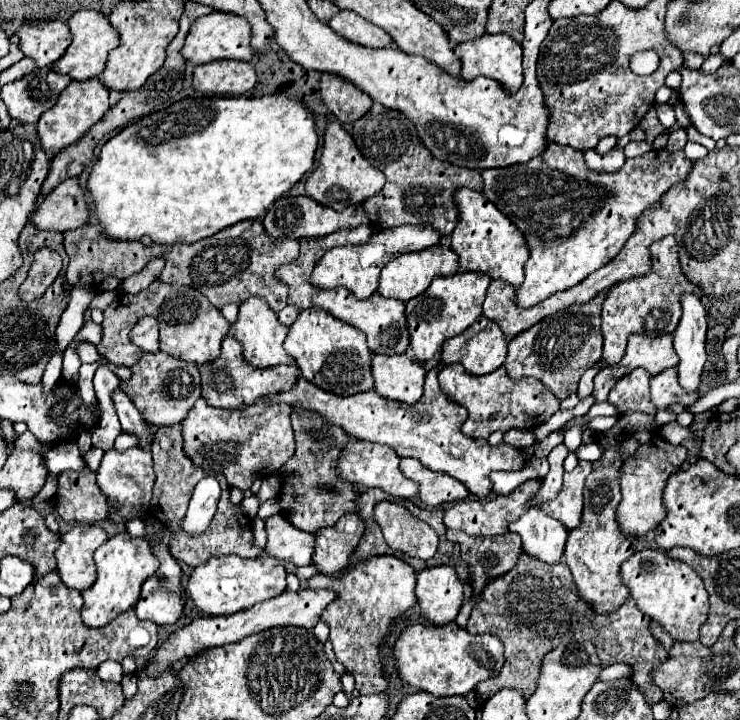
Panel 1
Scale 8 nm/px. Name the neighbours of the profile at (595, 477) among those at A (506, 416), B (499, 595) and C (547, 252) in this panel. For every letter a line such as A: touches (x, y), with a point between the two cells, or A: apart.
A: apart
B: touches (584, 600)
C: apart

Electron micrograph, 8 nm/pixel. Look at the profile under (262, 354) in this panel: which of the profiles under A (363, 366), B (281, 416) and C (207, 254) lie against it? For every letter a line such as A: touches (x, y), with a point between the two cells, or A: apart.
A: touches (284, 347)
B: apart
C: touches (264, 300)

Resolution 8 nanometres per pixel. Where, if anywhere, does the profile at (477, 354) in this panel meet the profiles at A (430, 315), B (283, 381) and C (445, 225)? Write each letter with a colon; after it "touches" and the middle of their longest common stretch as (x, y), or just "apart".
A: touches (459, 332)
B: apart
C: apart

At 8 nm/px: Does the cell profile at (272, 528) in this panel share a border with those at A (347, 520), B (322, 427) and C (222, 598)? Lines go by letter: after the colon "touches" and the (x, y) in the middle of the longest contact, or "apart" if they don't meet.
A: touches (312, 549)
B: touches (296, 526)
C: touches (273, 556)

